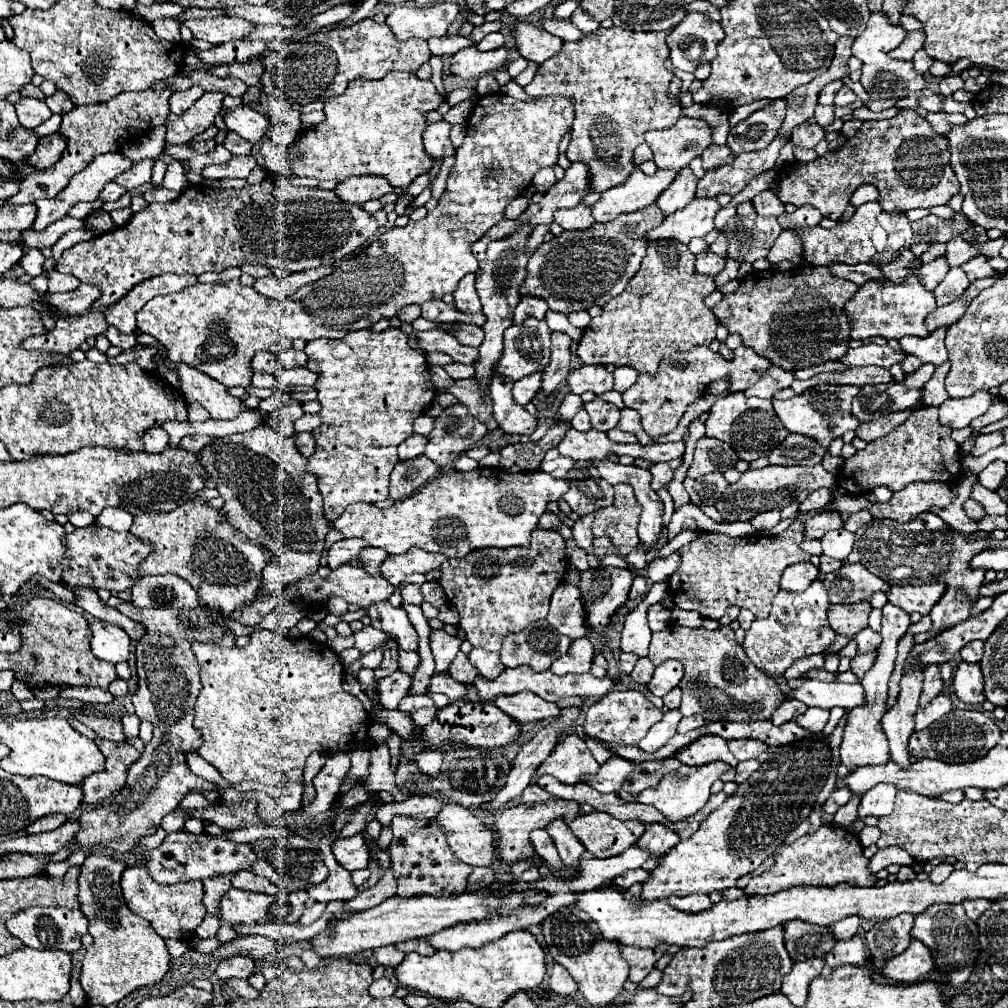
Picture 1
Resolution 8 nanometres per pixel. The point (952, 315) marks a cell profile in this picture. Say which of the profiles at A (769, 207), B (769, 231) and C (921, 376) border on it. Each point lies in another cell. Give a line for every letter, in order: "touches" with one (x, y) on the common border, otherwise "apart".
A: apart
B: apart
C: apart

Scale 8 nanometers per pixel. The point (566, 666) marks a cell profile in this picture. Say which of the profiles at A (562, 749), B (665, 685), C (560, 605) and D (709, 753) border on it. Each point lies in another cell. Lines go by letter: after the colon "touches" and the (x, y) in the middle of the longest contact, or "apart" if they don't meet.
A: apart
B: apart
C: touches (579, 637)
D: apart

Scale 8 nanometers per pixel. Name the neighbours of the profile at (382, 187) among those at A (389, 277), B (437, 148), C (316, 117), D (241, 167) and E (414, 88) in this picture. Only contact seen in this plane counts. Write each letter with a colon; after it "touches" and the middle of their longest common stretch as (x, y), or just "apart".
A: apart
B: apart
C: apart
D: apart
E: touches (370, 174)

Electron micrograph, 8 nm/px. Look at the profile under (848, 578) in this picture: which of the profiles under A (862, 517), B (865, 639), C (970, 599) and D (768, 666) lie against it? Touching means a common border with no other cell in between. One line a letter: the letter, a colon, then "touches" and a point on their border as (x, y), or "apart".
A: apart
B: apart
C: touches (869, 571)
D: touches (826, 592)

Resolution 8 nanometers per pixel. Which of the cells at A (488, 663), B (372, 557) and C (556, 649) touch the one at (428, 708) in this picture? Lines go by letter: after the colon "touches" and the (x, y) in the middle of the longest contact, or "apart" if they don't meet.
A: apart
B: apart
C: apart

